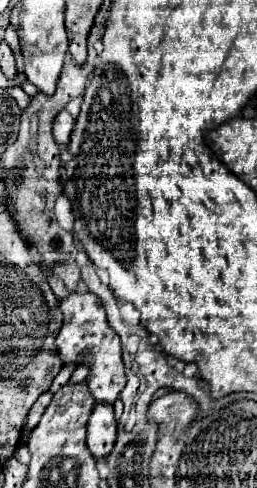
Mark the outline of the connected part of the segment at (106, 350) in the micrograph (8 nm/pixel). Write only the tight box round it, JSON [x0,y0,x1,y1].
[55,292,125,404]

